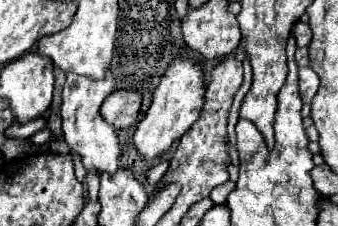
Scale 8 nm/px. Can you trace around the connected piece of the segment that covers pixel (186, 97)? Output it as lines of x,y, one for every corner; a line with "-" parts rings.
175,58
167,66
165,74
161,76
161,82
153,90
153,102
147,114
143,116
143,120
137,124
137,130
133,136
137,150
145,160
153,160
161,156
175,140
179,140
191,128
191,124
199,118
203,110
205,88
207,86
205,86
203,70
199,64
185,58

